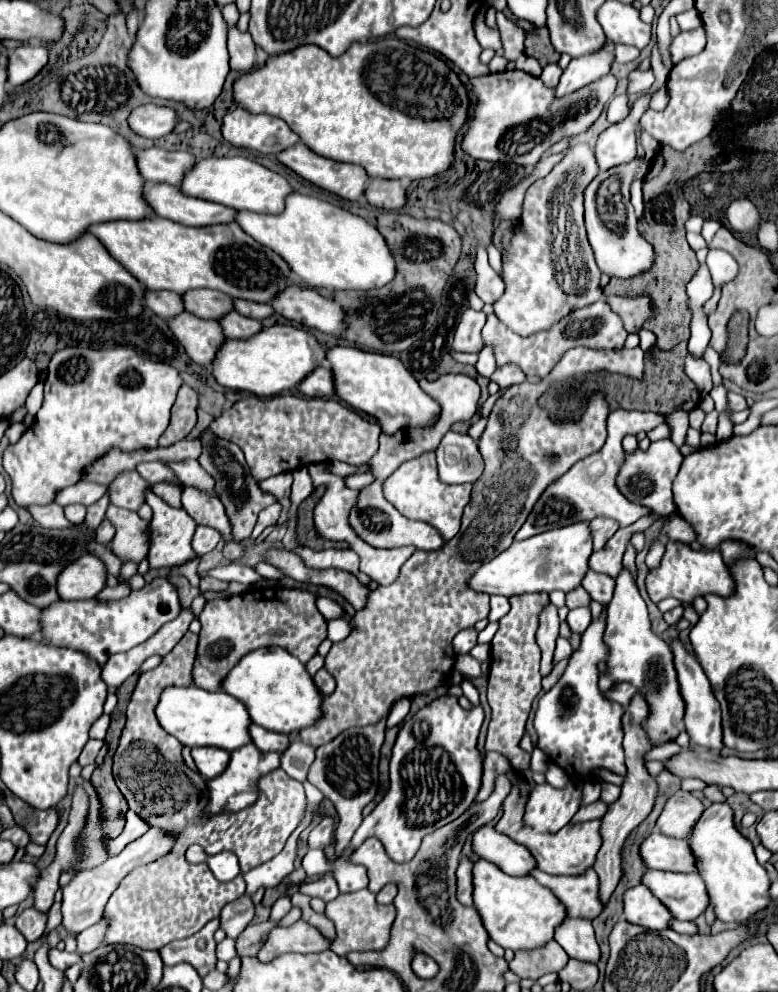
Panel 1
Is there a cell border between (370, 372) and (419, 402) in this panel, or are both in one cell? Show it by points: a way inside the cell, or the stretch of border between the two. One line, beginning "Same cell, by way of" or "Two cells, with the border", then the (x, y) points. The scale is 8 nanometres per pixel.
Same cell, by way of (390, 390)

